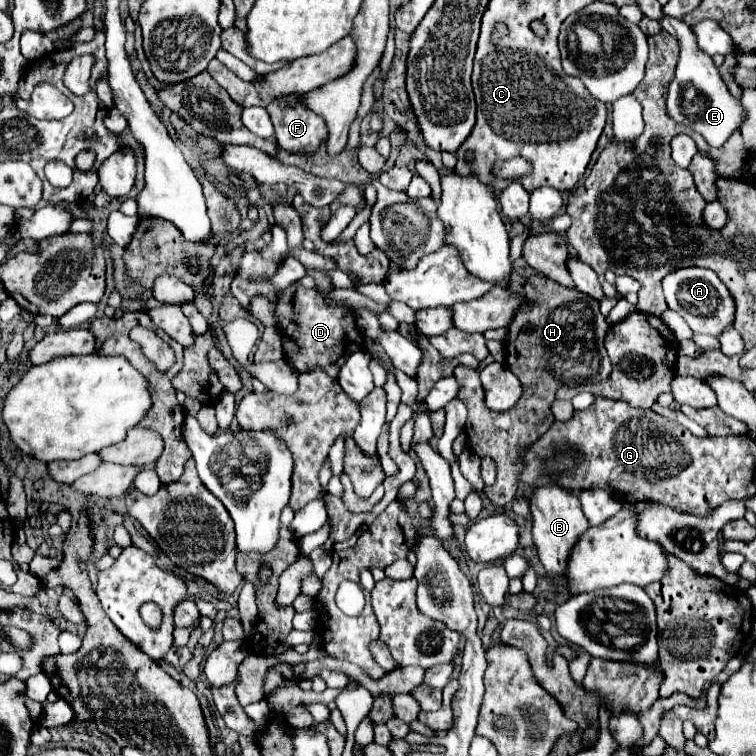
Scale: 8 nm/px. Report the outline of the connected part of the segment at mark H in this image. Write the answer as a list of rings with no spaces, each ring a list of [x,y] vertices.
[[[530,275],[524,293],[528,293],[534,305],[520,309],[520,315],[516,315],[510,325],[506,341],[506,363],[512,373],[520,377],[524,393],[514,409],[508,409],[508,421],[494,421],[498,413],[486,411],[486,415],[468,415],[466,423],[468,445],[480,449],[480,457],[492,457],[496,463],[496,481],[484,487],[484,495],[498,507],[508,505],[516,495],[518,477],[526,465],[524,451],[554,423],[550,403],[554,401],[556,389],[604,381],[612,369],[604,349],[608,323],[600,313],[600,301],[544,275]]]

